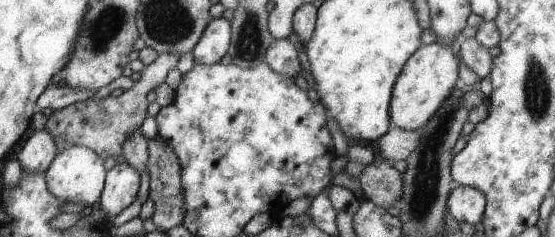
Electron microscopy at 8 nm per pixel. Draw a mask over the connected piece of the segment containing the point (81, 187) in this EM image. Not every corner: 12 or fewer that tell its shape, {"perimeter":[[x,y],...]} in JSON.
{"perimeter":[[81,146],[57,152],[44,174],[60,202],[91,207],[103,160]]}

